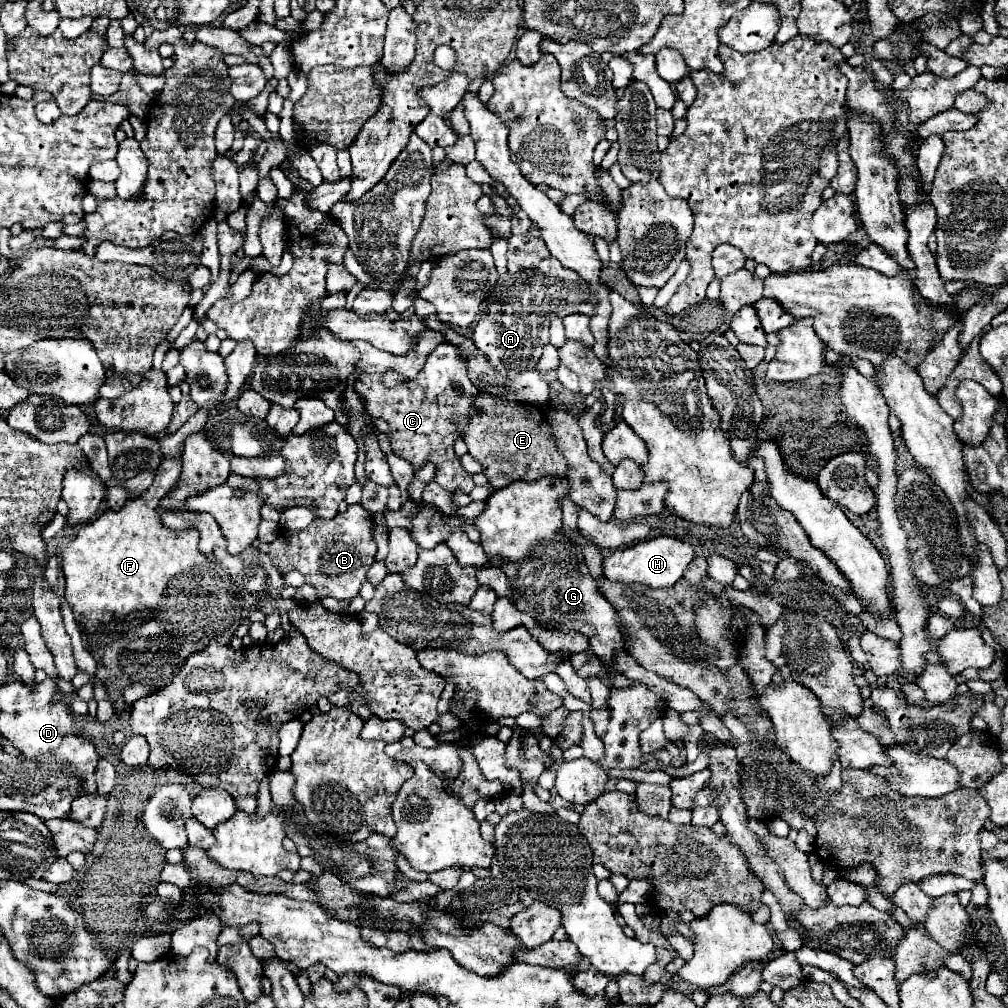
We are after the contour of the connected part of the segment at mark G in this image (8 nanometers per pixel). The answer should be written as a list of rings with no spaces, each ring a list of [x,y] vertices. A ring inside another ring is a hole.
[[[554,475],[540,477],[532,483],[512,483],[510,487],[496,489],[488,497],[486,507],[474,519],[474,525],[480,531],[480,543],[488,557],[506,557],[492,561],[504,561],[500,567],[510,579],[514,605],[532,615],[546,629],[574,629],[586,635],[590,649],[610,665],[614,651],[624,649],[616,611],[596,589],[586,563],[578,561],[574,547],[554,547],[564,543],[560,535],[560,499],[564,495],[568,495],[568,481]]]

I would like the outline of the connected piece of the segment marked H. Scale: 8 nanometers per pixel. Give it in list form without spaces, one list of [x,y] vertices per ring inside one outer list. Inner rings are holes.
[[[654,537],[654,539],[642,541],[642,543],[612,551],[608,555],[608,559],[604,559],[604,575],[610,581],[620,581],[620,583],[638,581],[652,589],[672,587],[678,579],[684,577],[684,571],[694,561],[694,557],[696,557],[696,553],[690,543],[674,539],[674,537]]]

